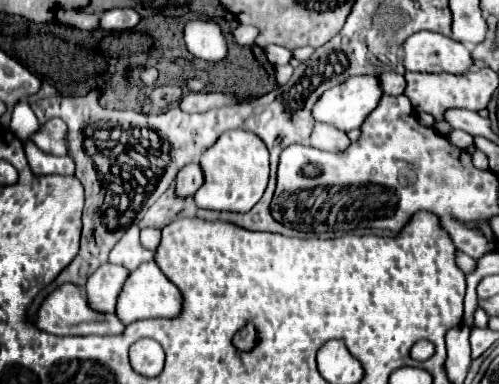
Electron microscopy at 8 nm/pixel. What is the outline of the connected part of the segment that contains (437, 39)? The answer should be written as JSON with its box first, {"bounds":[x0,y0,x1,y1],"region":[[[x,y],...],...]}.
{"bounds":[404,32,474,74],"region":[[[418,32],[404,44],[404,66],[408,72],[464,74],[474,64],[470,50],[436,32]]]}

